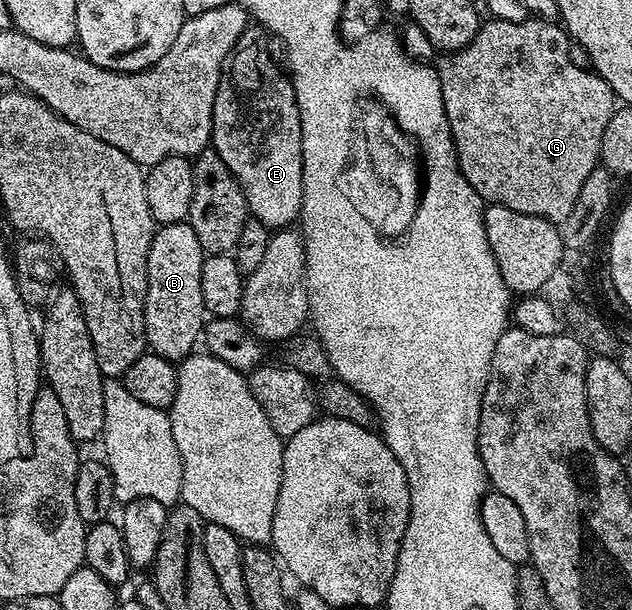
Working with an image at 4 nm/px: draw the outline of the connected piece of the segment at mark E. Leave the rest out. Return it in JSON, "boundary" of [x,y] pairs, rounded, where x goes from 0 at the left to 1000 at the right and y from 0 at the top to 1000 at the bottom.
{"boundary":[[[392,44],[361,90],[347,125],[343,156],[337,162],[334,238],[350,254],[356,274],[369,280],[391,328],[391,348],[429,379],[453,377],[475,361],[479,346],[479,236],[476,189],[470,175],[459,125],[438,108],[422,80],[426,61],[415,46]]]}

